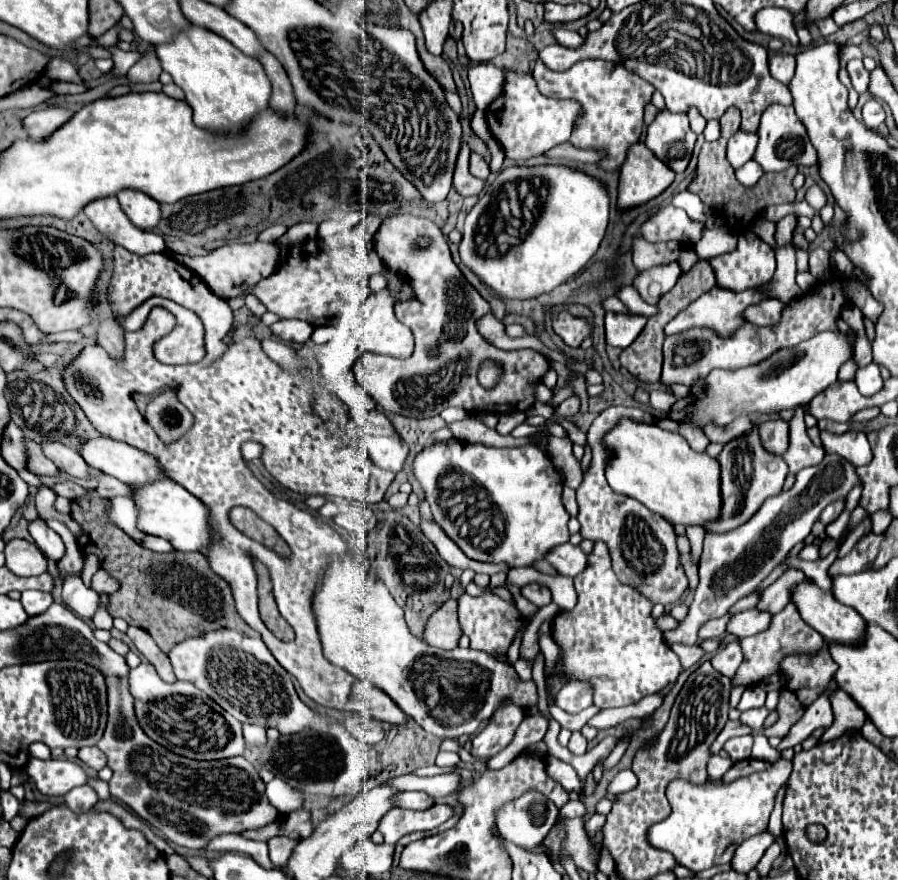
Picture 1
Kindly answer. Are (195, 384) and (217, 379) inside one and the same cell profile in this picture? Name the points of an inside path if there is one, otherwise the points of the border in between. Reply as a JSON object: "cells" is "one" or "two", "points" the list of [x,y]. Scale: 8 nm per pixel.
{"cells":"one","points":[[202,392]]}

